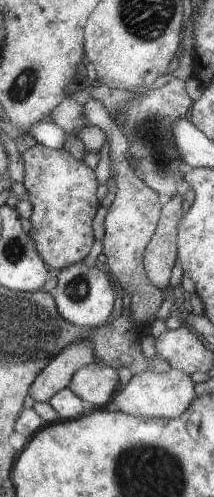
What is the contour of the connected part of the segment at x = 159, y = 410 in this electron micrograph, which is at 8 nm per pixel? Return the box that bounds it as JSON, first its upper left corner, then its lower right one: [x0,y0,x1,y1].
[111,368,195,418]

